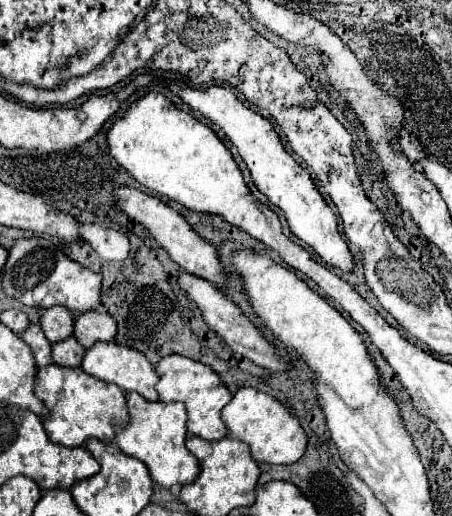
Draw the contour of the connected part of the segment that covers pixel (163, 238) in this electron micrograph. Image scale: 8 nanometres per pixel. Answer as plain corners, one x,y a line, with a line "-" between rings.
123,185
123,187
117,187
113,191
113,199
115,199
115,207
121,209
135,223
143,225
153,235
153,239
169,253
169,257
181,269
185,269
187,273
193,273
197,277
203,277
203,279
207,279
213,285
223,285
225,283
225,275
221,271
221,263
217,259
215,247
209,241
201,239
191,229
191,225
175,209
171,209
169,205
165,205
159,197
153,197
153,195
147,195
147,193
139,191
139,189
133,189
133,187

